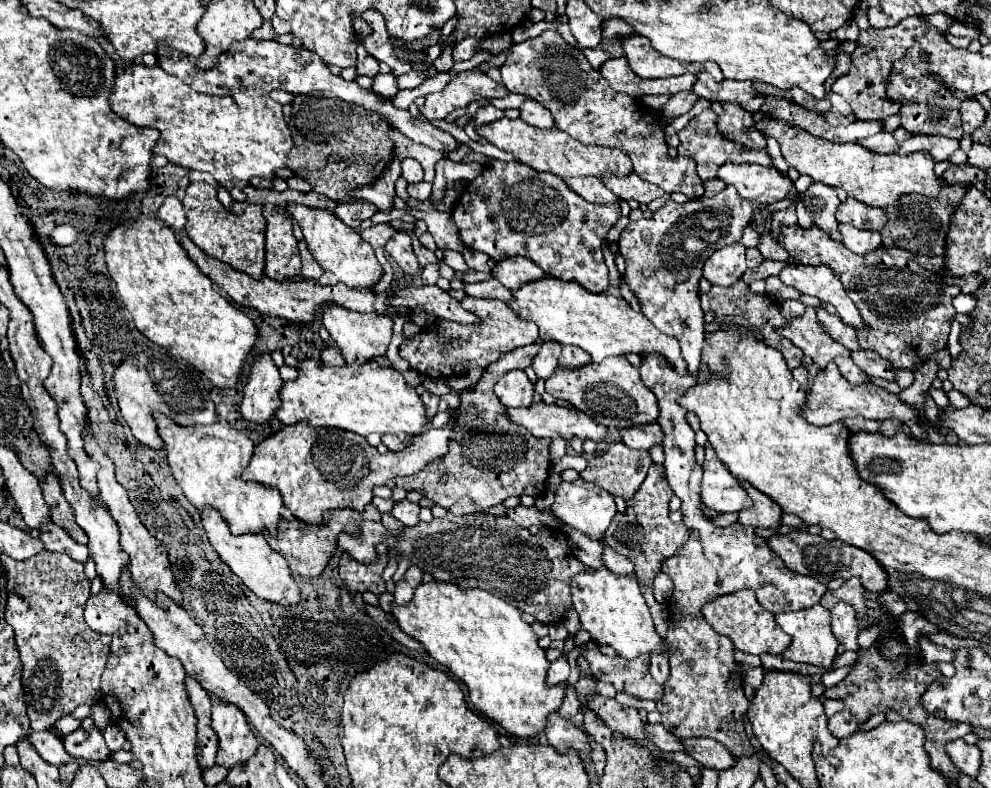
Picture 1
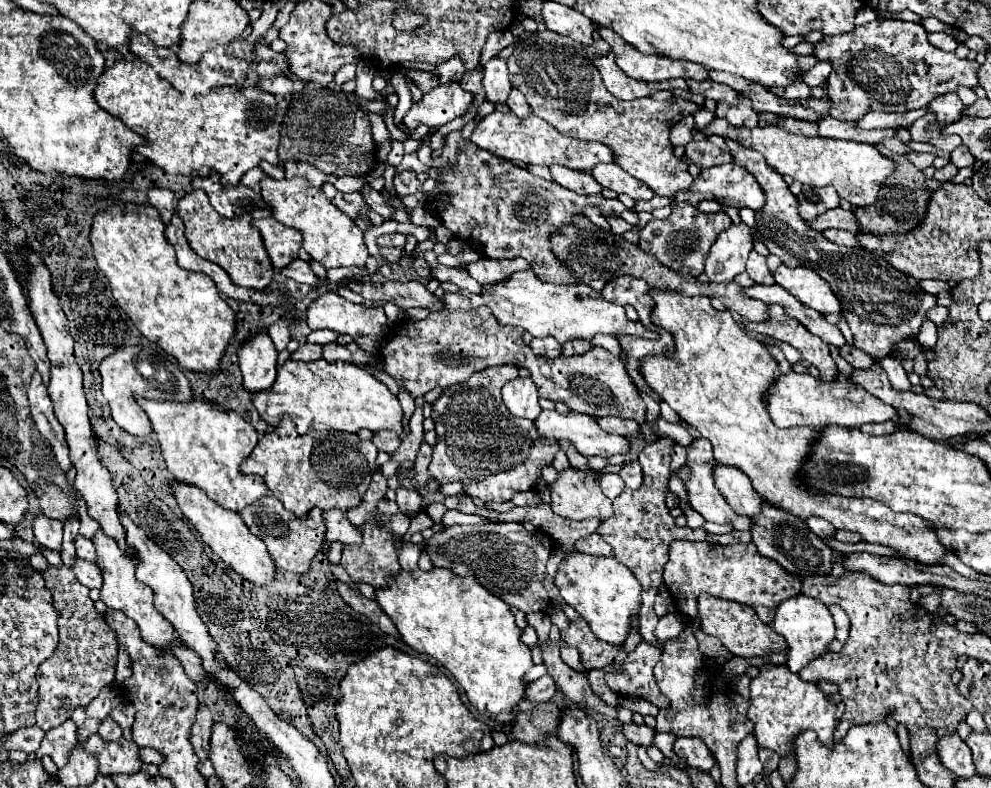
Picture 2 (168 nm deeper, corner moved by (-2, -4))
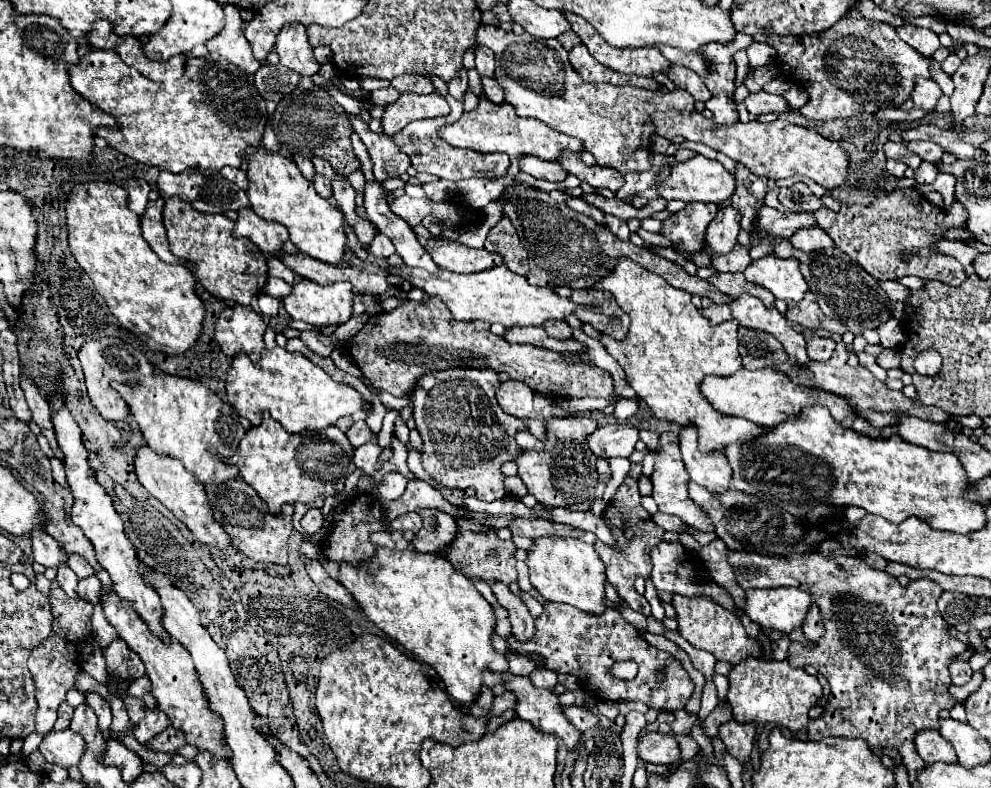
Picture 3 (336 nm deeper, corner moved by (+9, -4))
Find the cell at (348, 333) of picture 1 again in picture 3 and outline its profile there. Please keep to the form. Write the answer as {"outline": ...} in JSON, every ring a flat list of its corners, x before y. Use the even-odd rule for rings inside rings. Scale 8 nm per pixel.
{"outline":[[303,279,293,285,293,293,287,295,283,303,291,319,317,327,343,325,353,317,353,291,347,281,319,285]]}

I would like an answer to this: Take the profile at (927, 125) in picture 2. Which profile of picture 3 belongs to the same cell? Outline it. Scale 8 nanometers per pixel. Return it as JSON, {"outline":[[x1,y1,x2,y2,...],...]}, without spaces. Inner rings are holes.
{"outline":[[909,141,907,149,917,153,925,161,931,161,931,163,941,161,941,155,943,155,943,147,933,141]]}

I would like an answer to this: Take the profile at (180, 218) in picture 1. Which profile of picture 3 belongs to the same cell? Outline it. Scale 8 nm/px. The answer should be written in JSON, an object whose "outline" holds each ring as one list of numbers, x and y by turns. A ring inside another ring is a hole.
{"outline":[[129,179,127,193,129,193,129,209,137,215,143,215,149,203,149,193,151,193,149,183,145,179]]}

